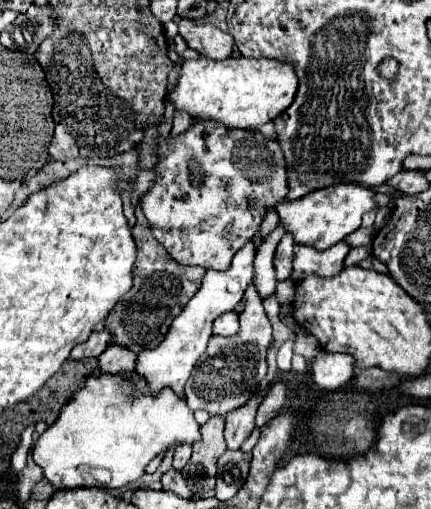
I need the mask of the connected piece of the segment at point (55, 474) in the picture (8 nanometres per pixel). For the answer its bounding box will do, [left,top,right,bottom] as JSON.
[33,372,199,490]

